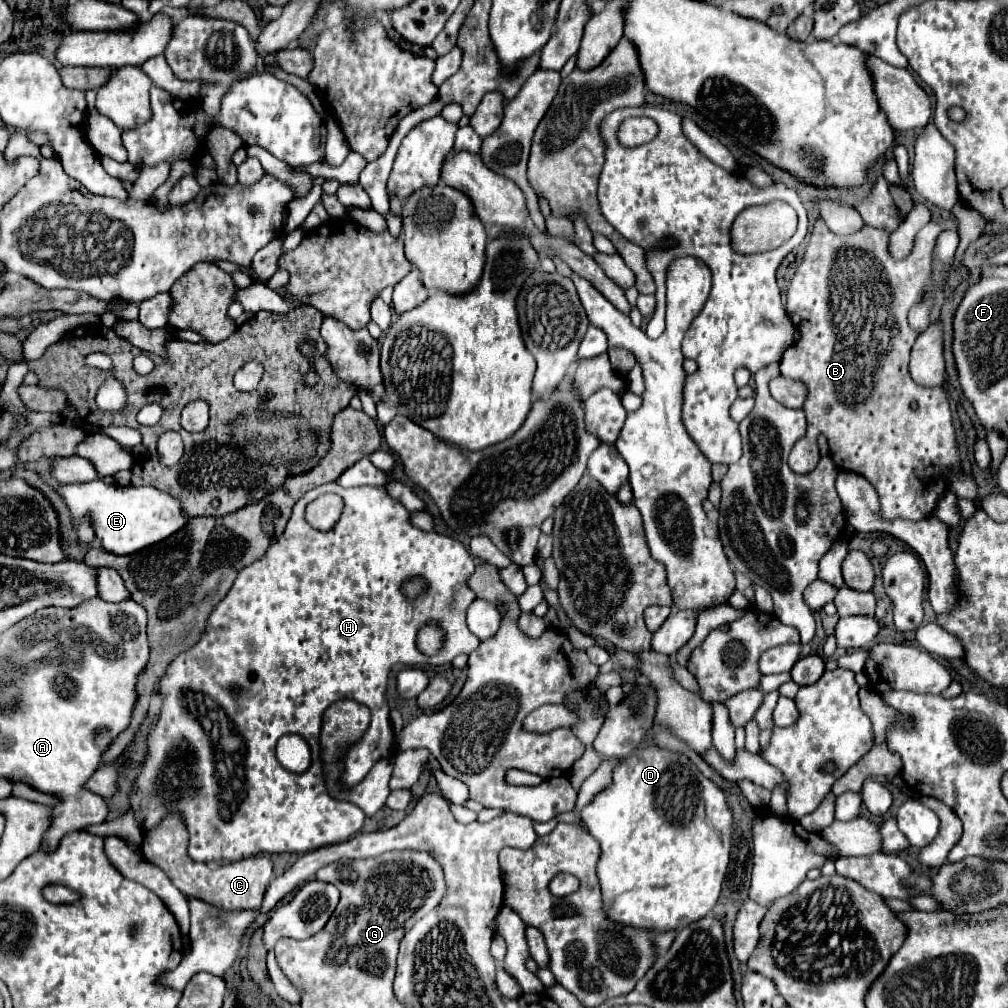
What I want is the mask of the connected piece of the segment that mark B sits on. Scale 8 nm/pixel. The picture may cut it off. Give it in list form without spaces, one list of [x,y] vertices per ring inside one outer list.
[[[818,217],[816,223],[814,223],[814,229],[812,229],[812,235],[810,235],[810,243],[806,245],[804,253],[802,253],[802,261],[800,265],[796,267],[796,273],[794,273],[794,279],[790,283],[790,289],[786,293],[788,297],[788,305],[786,305],[786,311],[788,311],[788,317],[792,319],[794,327],[802,333],[800,341],[794,343],[794,351],[790,353],[784,353],[782,355],[782,363],[780,363],[780,371],[784,377],[790,377],[794,381],[802,381],[806,387],[808,387],[808,397],[802,405],[804,413],[806,413],[806,435],[800,437],[796,441],[796,445],[792,447],[790,451],[790,457],[788,457],[788,465],[792,471],[796,473],[808,473],[816,467],[818,463],[818,445],[816,445],[816,439],[818,435],[826,435],[828,439],[828,447],[830,447],[830,457],[832,461],[838,465],[838,469],[846,469],[846,471],[854,471],[862,477],[866,477],[878,491],[878,497],[880,497],[880,505],[882,505],[882,515],[886,515],[886,519],[896,519],[896,517],[902,517],[902,519],[910,519],[910,521],[920,521],[924,517],[930,517],[934,507],[936,507],[936,501],[938,497],[946,491],[946,477],[944,475],[944,467],[958,467],[958,451],[956,451],[956,437],[954,437],[954,425],[952,425],[952,413],[950,413],[950,405],[948,405],[948,399],[944,395],[944,391],[940,387],[934,387],[934,389],[926,389],[926,387],[920,387],[916,385],[910,375],[908,375],[908,359],[910,359],[910,349],[912,349],[912,343],[916,341],[916,333],[912,333],[912,329],[908,327],[908,309],[920,301],[920,295],[924,293],[924,289],[930,285],[930,263],[932,263],[932,249],[934,249],[934,243],[936,243],[936,237],[942,229],[956,229],[956,225],[952,221],[946,221],[946,223],[934,223],[930,221],[928,225],[924,225],[916,239],[914,239],[914,245],[912,245],[912,251],[906,259],[894,259],[890,255],[890,233],[884,231],[884,229],[876,229],[876,227],[870,227],[870,225],[864,225],[860,231],[854,231],[850,235],[836,235],[832,233],[824,221]]]

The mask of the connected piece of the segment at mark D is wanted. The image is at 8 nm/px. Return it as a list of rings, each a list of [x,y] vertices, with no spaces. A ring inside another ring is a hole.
[[[642,745],[638,747],[630,757],[626,757],[612,775],[612,783],[602,789],[580,813],[580,819],[586,827],[586,831],[600,843],[600,861],[596,865],[596,873],[600,879],[600,887],[602,887],[602,903],[604,903],[604,911],[608,915],[610,921],[620,923],[620,925],[630,925],[638,931],[654,931],[654,933],[666,933],[666,931],[678,931],[702,917],[708,915],[708,911],[716,905],[718,897],[720,897],[720,887],[722,887],[722,879],[726,875],[728,863],[730,863],[730,847],[732,847],[732,811],[726,803],[724,793],[708,779],[704,777],[698,767],[684,755],[684,753],[676,753],[676,751],[668,751],[668,749],[660,749],[656,745]]]

